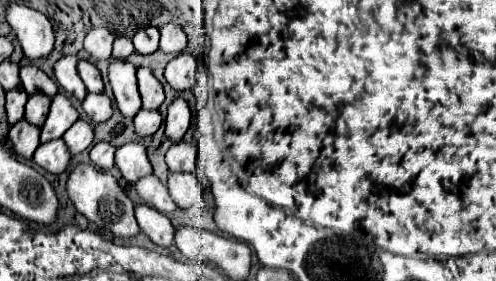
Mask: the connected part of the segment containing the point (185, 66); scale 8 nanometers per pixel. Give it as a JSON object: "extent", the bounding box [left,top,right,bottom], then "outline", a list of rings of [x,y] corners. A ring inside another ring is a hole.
{"extent":[165,52,197,90],"outline":[[[181,52],[179,56],[171,58],[165,66],[165,78],[175,90],[189,90],[195,86],[195,70],[197,60],[189,52]]]}

